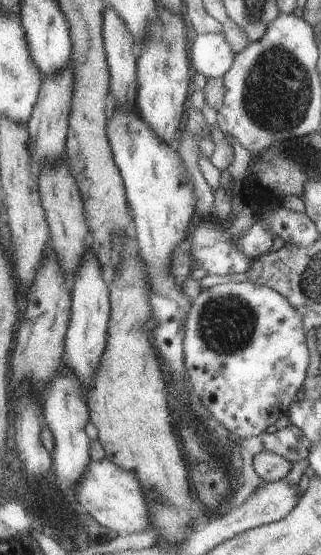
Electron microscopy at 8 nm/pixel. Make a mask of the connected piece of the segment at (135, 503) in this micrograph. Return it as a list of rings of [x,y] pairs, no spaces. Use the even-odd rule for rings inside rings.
[[[111,460],[90,461],[72,495],[101,526],[119,535],[144,532],[151,527],[149,503],[142,483],[132,471],[119,467]]]

